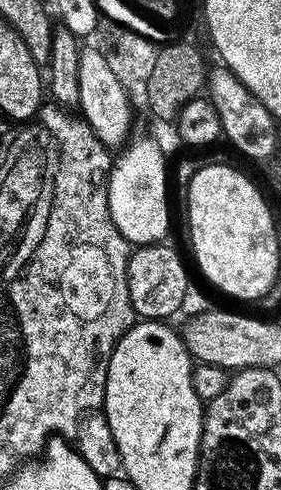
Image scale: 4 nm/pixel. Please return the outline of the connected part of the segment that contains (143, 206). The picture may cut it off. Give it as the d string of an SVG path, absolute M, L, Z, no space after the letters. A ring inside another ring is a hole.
M150 133L137 134L118 151L107 176L109 216L113 216L117 232L135 248L162 243L171 226L171 206L167 203L168 159Z

